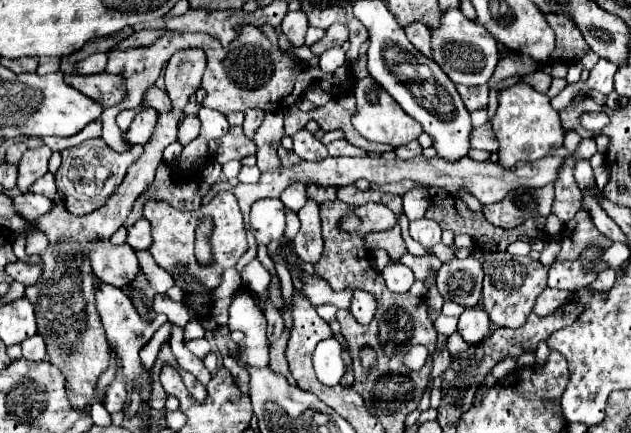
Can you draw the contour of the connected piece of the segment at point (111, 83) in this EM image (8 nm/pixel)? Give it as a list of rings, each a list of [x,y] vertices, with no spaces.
[[[97,73],[97,75],[65,75],[65,83],[79,89],[87,97],[99,101],[105,109],[117,105],[125,97],[125,81],[119,75]]]

